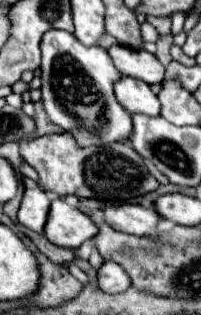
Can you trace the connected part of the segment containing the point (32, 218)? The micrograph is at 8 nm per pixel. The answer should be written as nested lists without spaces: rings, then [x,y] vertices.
[[[23,177],[23,185],[25,185],[25,193],[19,207],[19,223],[37,233],[43,233],[51,199],[33,179]]]

